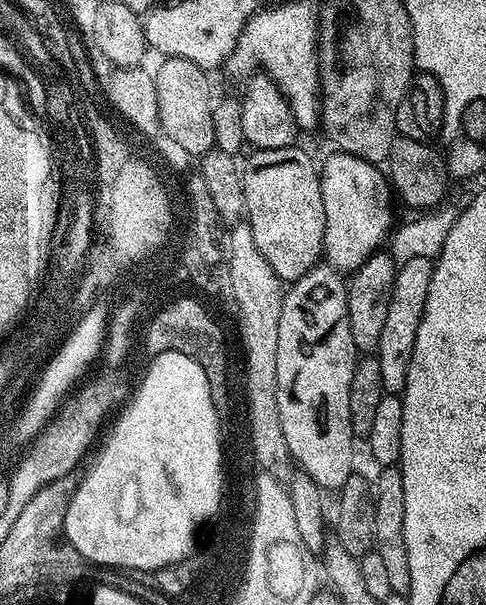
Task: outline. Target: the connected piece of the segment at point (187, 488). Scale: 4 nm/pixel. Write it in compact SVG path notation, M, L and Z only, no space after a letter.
M164 351L155 357L152 375L144 375L144 391L138 393L136 403L110 440L102 443L100 456L87 468L77 491L73 493L65 510L64 533L70 545L89 563L101 563L104 567L129 567L132 571L155 573L162 567L170 566L185 558L196 539L196 530L203 528L204 515L212 515L216 508L216 495L220 495L220 455L216 455L216 423L212 423L212 407L208 407L208 387L204 387L204 374L200 375L200 366L196 362L184 359L181 351Z

